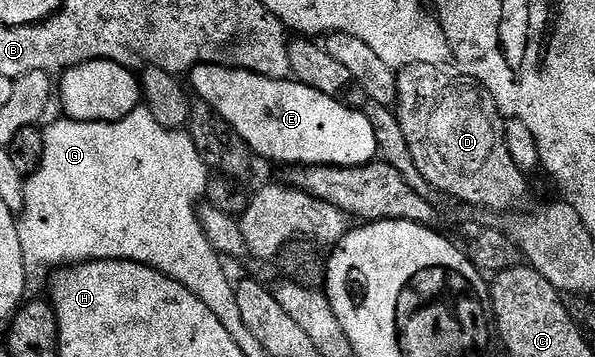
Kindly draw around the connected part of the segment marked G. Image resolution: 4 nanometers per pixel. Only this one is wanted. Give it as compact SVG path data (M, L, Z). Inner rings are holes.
M130 108L117 121L108 119L69 119L73 121L57 121L49 130L47 128L44 130L45 150L41 156L41 162L37 165L35 172L28 174L27 180L23 185L25 195L23 216L25 216L25 221L23 217L19 228L26 266L30 270L49 268L49 270L52 270L54 267L72 267L87 261L134 261L135 263L143 263L144 265L150 265L152 269L158 269L163 275L183 283L183 287L187 287L193 293L196 293L199 300L207 303L207 307L211 307L211 311L215 311L219 323L230 327L236 327L236 325L238 327L244 326L245 315L239 311L237 290L234 282L229 282L229 277L225 274L224 267L221 266L223 258L220 253L215 251L215 247L211 247L211 243L201 226L199 202L202 200L203 194L206 192L211 180L211 170L206 165L205 158L202 157L200 151L195 147L193 138L188 132L163 127L151 115L149 108L140 108L133 110Z

